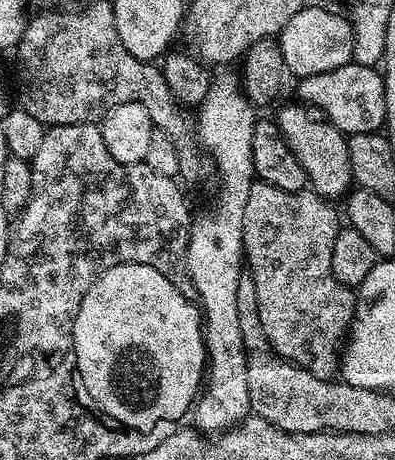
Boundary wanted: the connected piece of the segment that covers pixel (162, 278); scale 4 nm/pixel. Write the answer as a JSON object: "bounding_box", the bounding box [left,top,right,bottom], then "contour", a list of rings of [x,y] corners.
{"bounding_box":[72,262,206,436],"contour":[[[123,262],[110,268],[96,280],[96,283],[92,285],[92,290],[86,292],[86,296],[78,308],[78,316],[74,320],[74,328],[72,329],[72,351],[76,354],[76,372],[79,382],[84,385],[86,392],[92,396],[92,402],[103,414],[109,414],[113,422],[120,422],[124,425],[125,430],[134,430],[140,436],[152,434],[162,426],[168,425],[169,422],[183,423],[180,421],[187,414],[189,417],[193,413],[198,395],[202,390],[202,383],[206,378],[206,351],[204,349],[201,311],[198,309],[197,303],[191,297],[188,299],[168,278],[171,277],[165,271],[146,264]]]}

